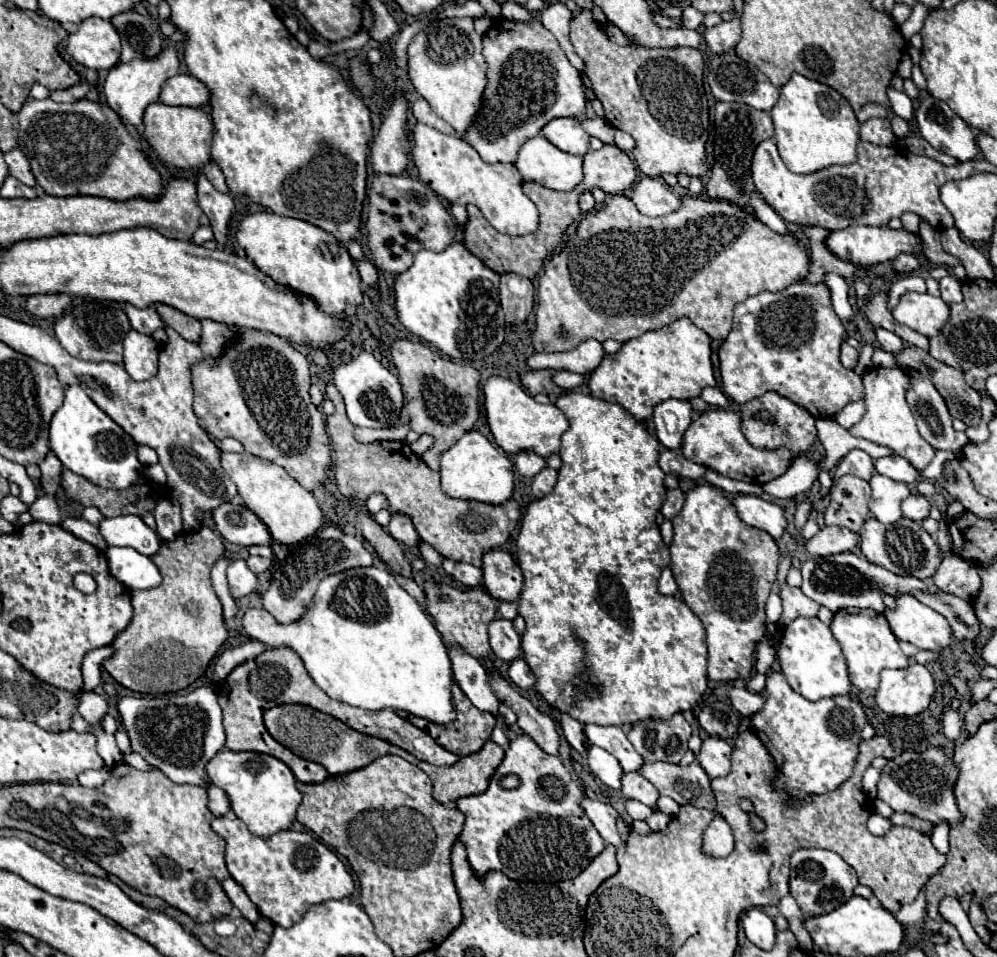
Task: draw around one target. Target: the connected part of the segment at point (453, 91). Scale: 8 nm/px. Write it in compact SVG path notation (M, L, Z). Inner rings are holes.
M443 17L427 23L407 47L407 73L415 91L431 105L433 113L445 119L459 135L471 125L471 117L479 111L487 63L481 55L481 35L473 29L471 17Z

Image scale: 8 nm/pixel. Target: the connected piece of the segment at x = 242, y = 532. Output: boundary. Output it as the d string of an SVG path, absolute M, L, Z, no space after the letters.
M223 503L213 511L213 521L221 537L229 543L251 547L251 545L271 545L271 533L263 521L245 509L243 505Z

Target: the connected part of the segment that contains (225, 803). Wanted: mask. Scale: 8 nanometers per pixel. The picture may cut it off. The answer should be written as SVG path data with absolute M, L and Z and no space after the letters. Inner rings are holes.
M209 783L205 787L205 791L207 791L207 797L209 797L209 809L211 809L211 813L215 817L223 817L223 815L227 815L231 811L231 803L229 803L229 799L227 799L223 789L219 789L217 785Z

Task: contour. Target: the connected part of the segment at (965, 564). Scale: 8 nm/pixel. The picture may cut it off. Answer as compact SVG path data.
M947 555L941 561L937 573L933 575L933 581L945 593L963 599L975 599L981 589L981 581L979 575L975 573L975 565L957 555Z

